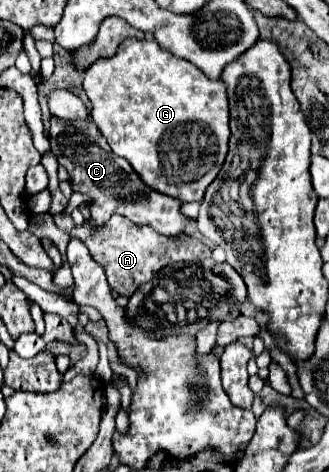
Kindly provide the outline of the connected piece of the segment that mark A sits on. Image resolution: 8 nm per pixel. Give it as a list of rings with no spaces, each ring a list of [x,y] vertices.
[[[114,215],[106,225],[94,227],[94,229],[90,229],[90,225],[84,221],[84,225],[74,227],[70,231],[70,237],[86,243],[94,261],[102,265],[110,287],[118,295],[126,295],[126,297],[132,295],[142,283],[148,283],[168,263],[202,261],[210,257],[210,247],[206,247],[202,241],[186,233],[178,237],[164,237],[156,233],[152,227],[140,227],[122,215]]]

